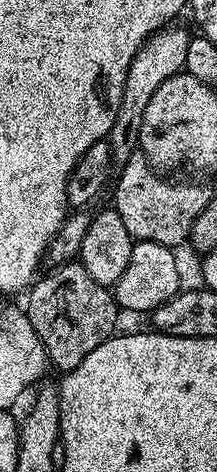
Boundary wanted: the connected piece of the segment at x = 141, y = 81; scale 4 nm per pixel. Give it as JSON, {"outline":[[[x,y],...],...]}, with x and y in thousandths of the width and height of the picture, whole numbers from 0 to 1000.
{"outline":[[[820,53],[751,55],[696,72],[636,104],[590,144],[590,161],[571,169],[571,203],[553,203],[553,237],[535,237],[535,254],[498,286],[530,345],[576,347],[590,331],[641,324],[645,263],[664,263],[664,237],[682,231],[682,218],[700,214],[700,201],[714,199],[719,186],[737,186],[737,178],[756,178],[756,169],[834,157],[857,146],[848,119],[866,119],[866,93],[885,72]]]}

